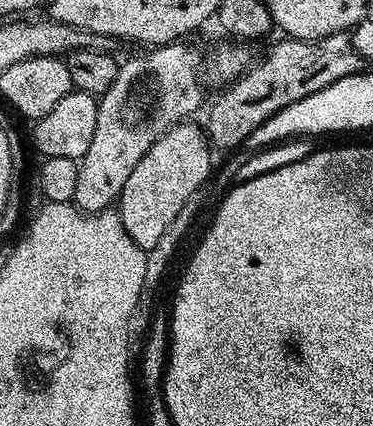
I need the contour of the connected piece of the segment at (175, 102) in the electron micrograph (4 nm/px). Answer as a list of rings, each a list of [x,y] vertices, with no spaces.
[[[179,40],[166,46],[155,46],[142,52],[146,54],[138,54],[119,65],[116,80],[112,80],[112,88],[108,88],[98,98],[96,133],[92,136],[92,144],[88,144],[88,152],[84,152],[78,162],[73,205],[79,210],[97,214],[99,210],[113,207],[122,194],[128,176],[132,176],[132,168],[144,160],[144,152],[148,152],[148,148],[152,148],[152,144],[156,144],[156,140],[164,136],[168,128],[177,122],[193,119],[194,113],[203,109],[202,86],[198,83],[198,54],[186,44]]]

